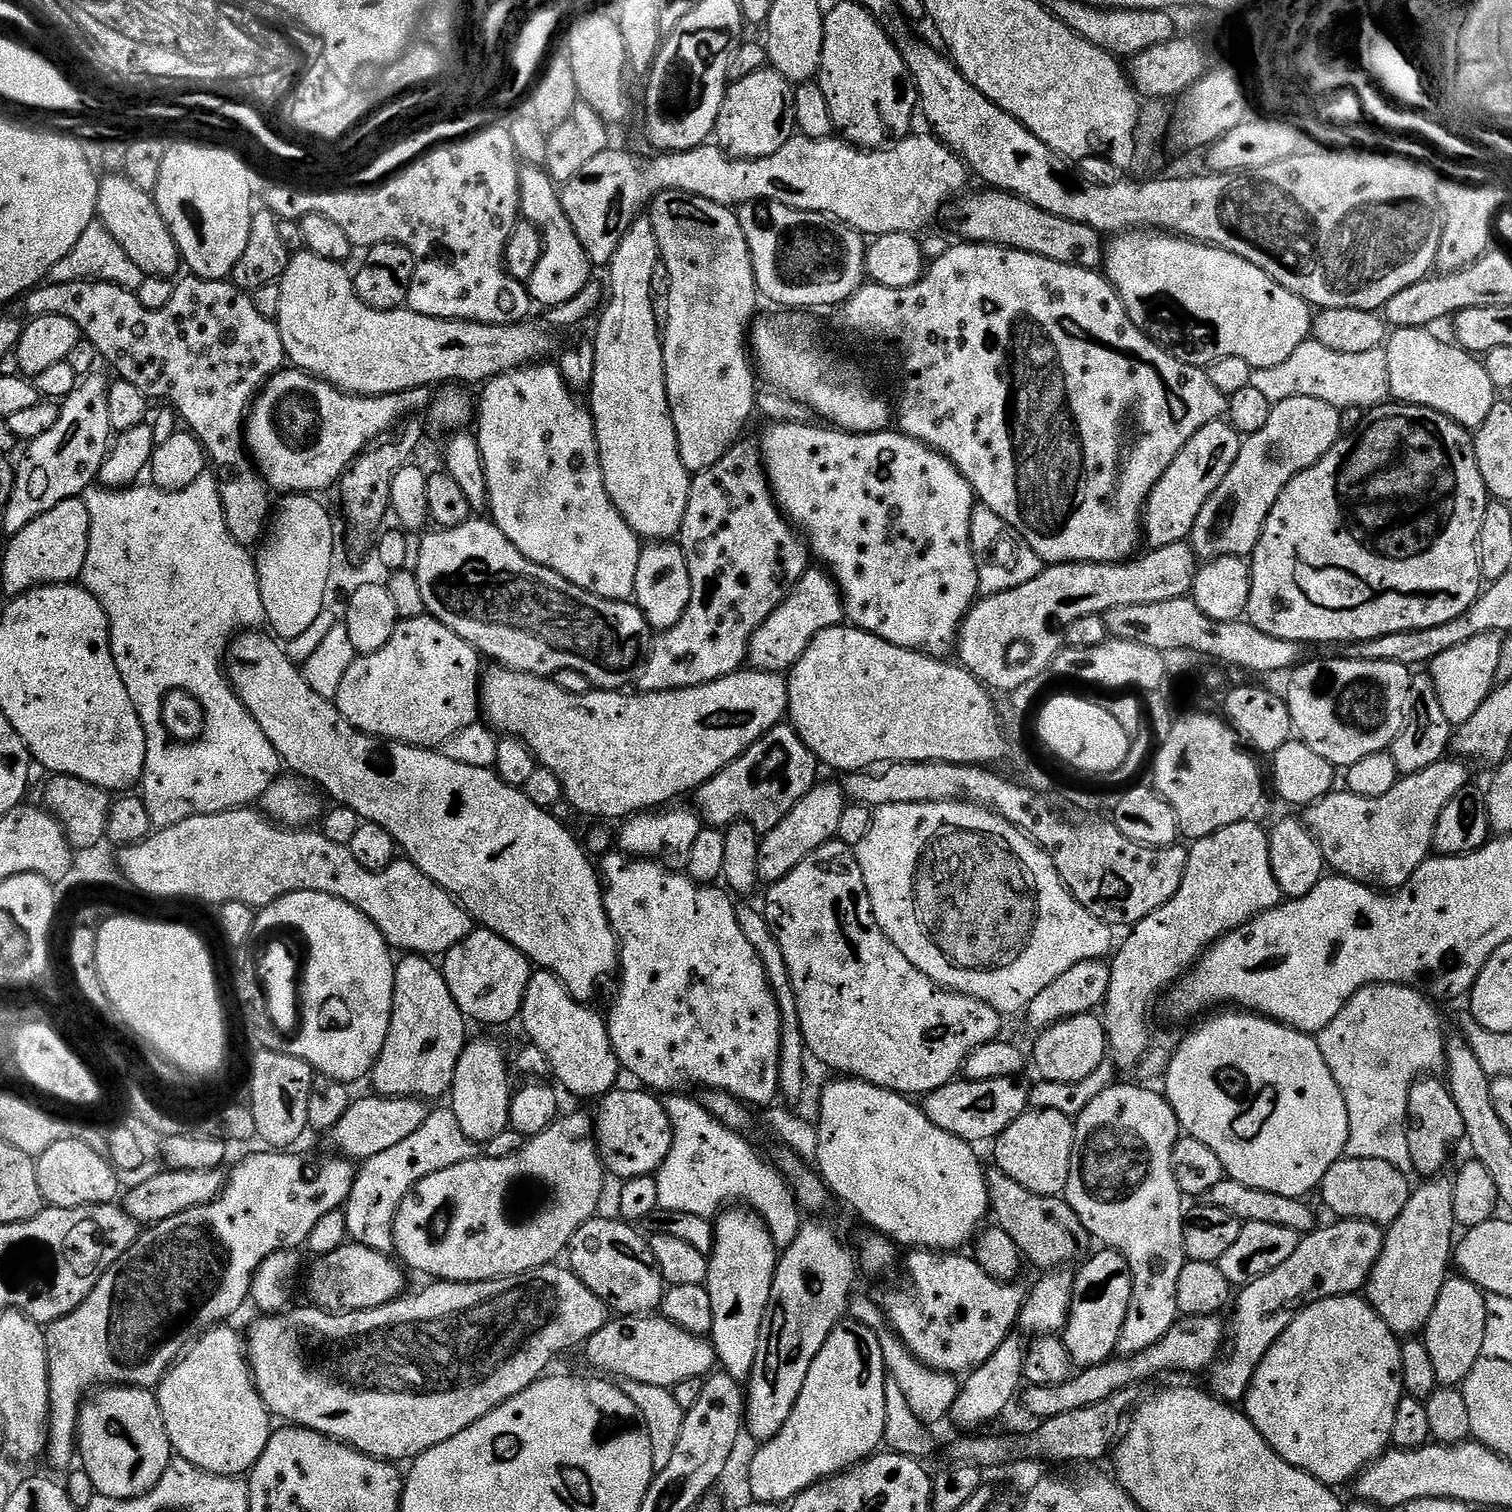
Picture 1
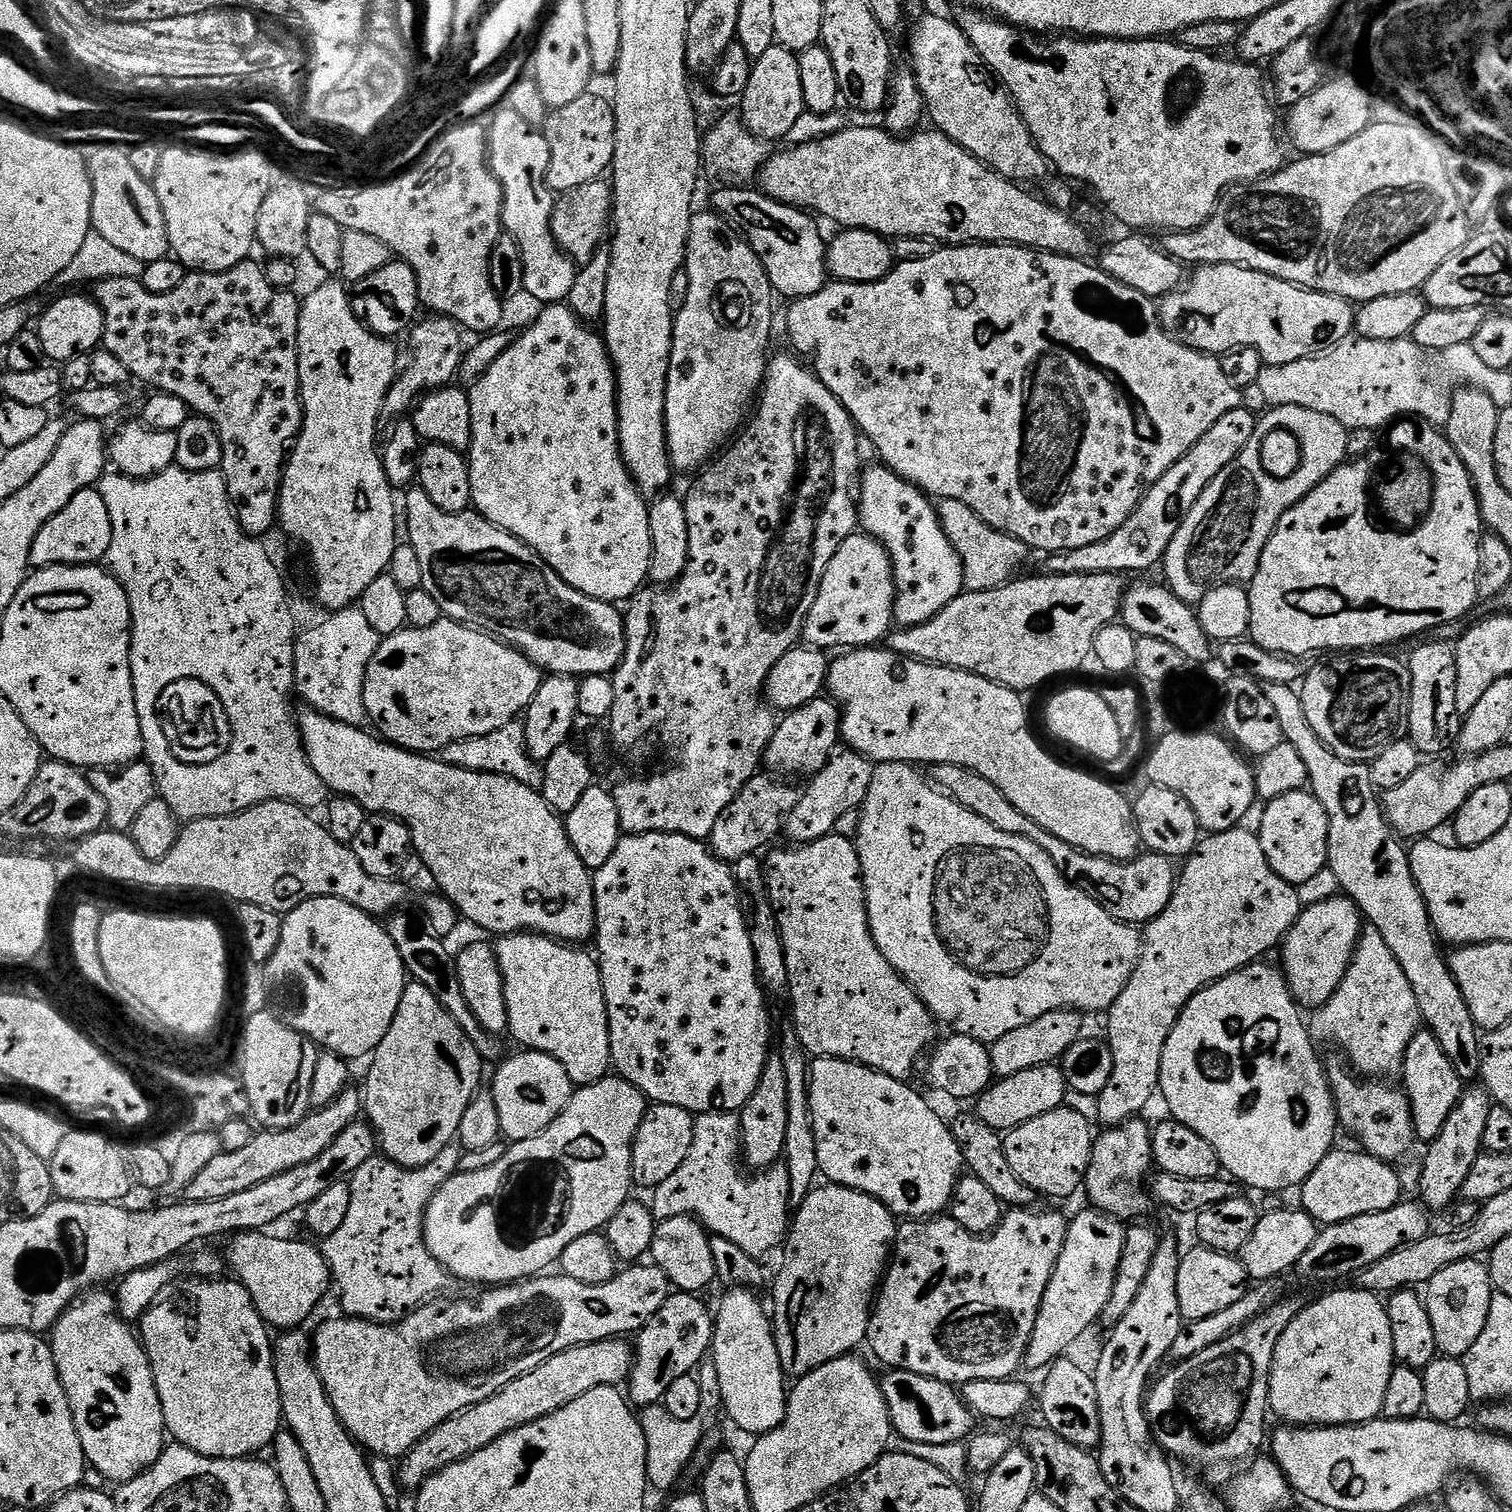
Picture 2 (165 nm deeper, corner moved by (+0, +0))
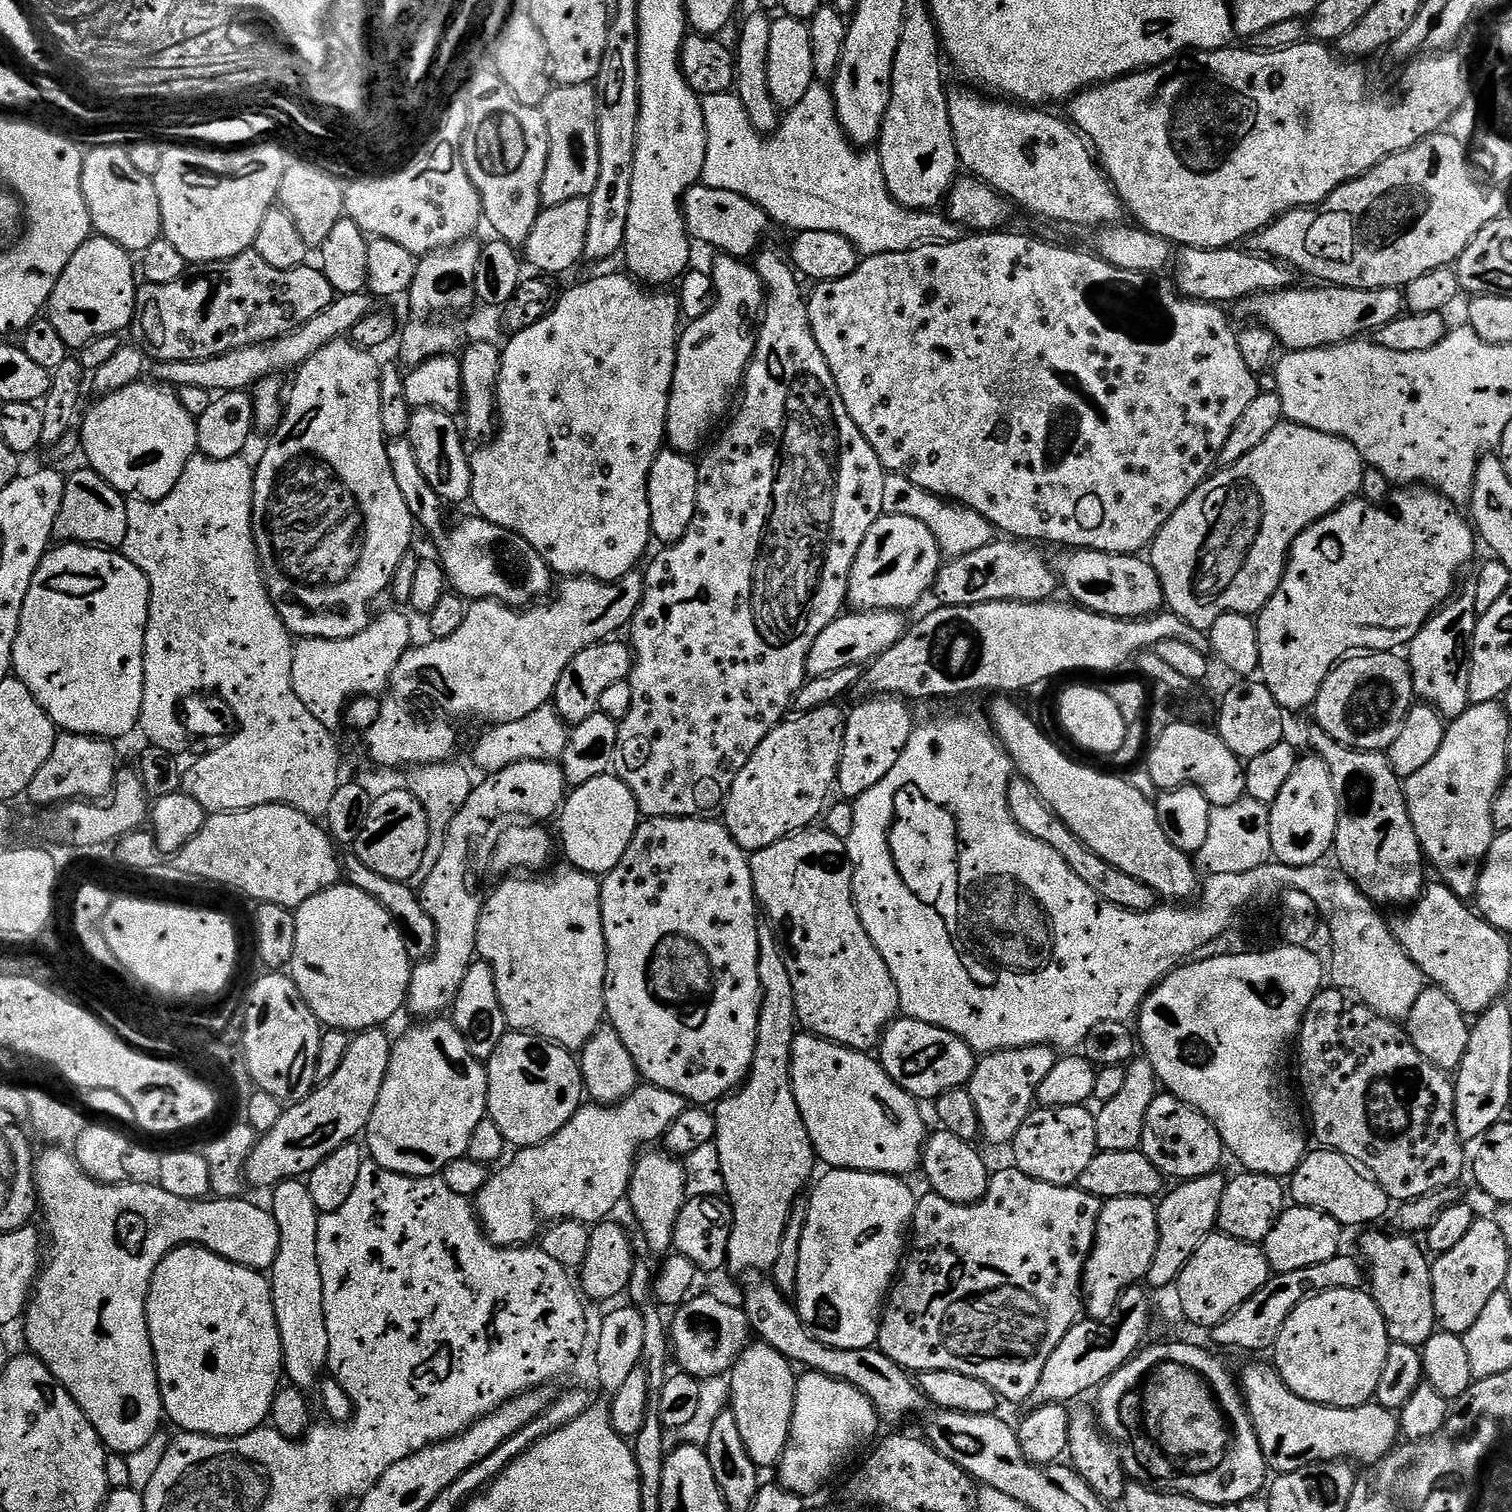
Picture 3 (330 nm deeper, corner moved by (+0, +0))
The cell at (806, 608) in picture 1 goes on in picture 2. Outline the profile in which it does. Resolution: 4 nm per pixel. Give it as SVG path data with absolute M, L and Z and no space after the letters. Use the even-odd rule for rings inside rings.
M854 534L838 546L838 554L830 558L822 586L814 606L804 623L803 643L810 648L851 650L870 648L881 643L894 628L894 602L896 583L892 573L892 559L888 551L875 538L867 534Z

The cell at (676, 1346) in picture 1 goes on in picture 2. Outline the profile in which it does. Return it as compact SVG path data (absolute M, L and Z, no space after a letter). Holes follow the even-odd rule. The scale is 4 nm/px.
M624 1338L579 1344L554 1354L554 1358L546 1358L542 1366L534 1366L534 1370L522 1374L522 1378L514 1378L514 1382L502 1386L498 1394L486 1398L486 1402L478 1402L462 1410L426 1434L426 1438L419 1440L411 1452L399 1461L401 1482L411 1490L419 1489L435 1472L465 1460L479 1448L490 1446L490 1442L502 1438L502 1434L534 1422L546 1414L554 1414L554 1410L574 1402L574 1398L582 1398L582 1394L598 1386L623 1385L632 1373L633 1363L633 1345Z

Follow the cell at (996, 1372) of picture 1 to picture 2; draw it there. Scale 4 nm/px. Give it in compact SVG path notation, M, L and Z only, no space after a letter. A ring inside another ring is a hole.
M1091 1206L1085 1207L1085 1212L1080 1212L1076 1217L1071 1217L1068 1220L1068 1233L1066 1234L1066 1242L1062 1248L1062 1254L1058 1262L1056 1263L1056 1269L1054 1274L1050 1278L1050 1286L1046 1288L1046 1294L1042 1300L1042 1306L1038 1312L1038 1322L1034 1324L1034 1334L1032 1335L1032 1341L1028 1344L1028 1352L1024 1356L1023 1367L1027 1368L1041 1368L1041 1370L1047 1369L1056 1360L1061 1359L1065 1355L1064 1352L1088 1327L1091 1326L1095 1320L1099 1321L1103 1317L1104 1311L1106 1310L1106 1304L1110 1302L1110 1296L1114 1294L1114 1282L1118 1278L1120 1273L1120 1263L1122 1262L1122 1254L1124 1247L1126 1246L1127 1231L1125 1225L1121 1221L1117 1220L1115 1216L1107 1216L1104 1212L1099 1211Z

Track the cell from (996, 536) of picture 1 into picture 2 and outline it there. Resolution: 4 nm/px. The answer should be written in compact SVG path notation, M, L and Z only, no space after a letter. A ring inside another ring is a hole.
M941 500L938 504L942 530L954 546L964 571L964 587L969 592L985 592L1001 588L1017 579L1025 571L1024 563L1028 560L1030 549L1018 538L998 531L990 526L966 502L961 500Z

